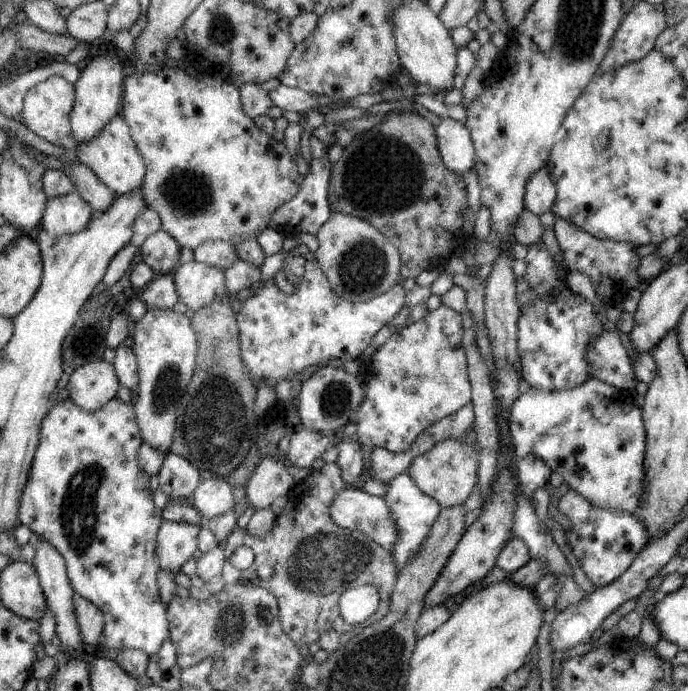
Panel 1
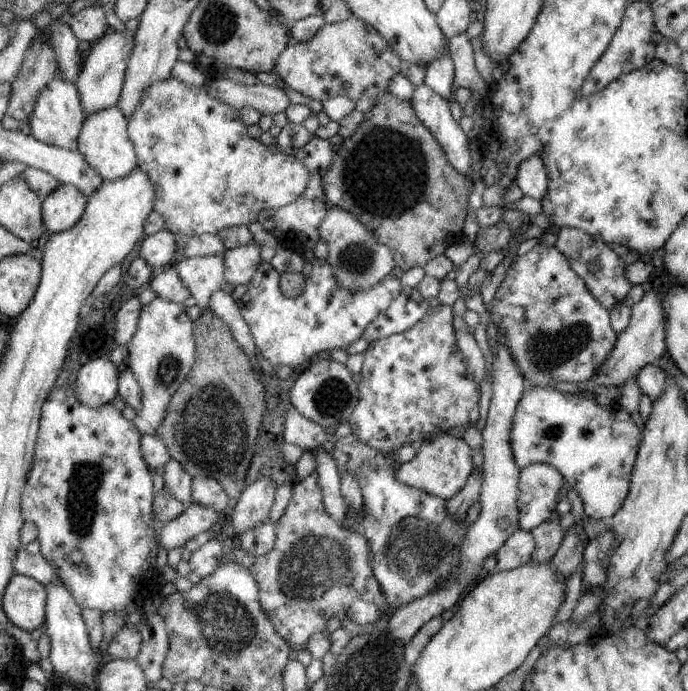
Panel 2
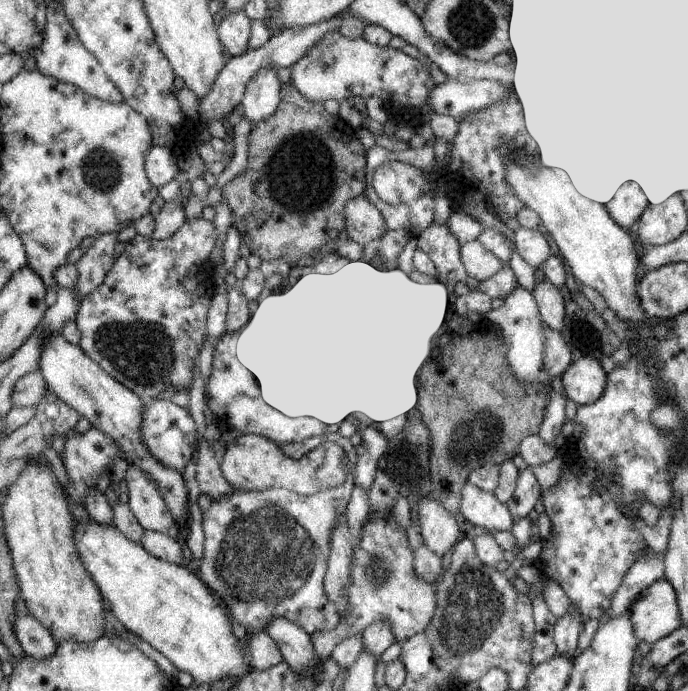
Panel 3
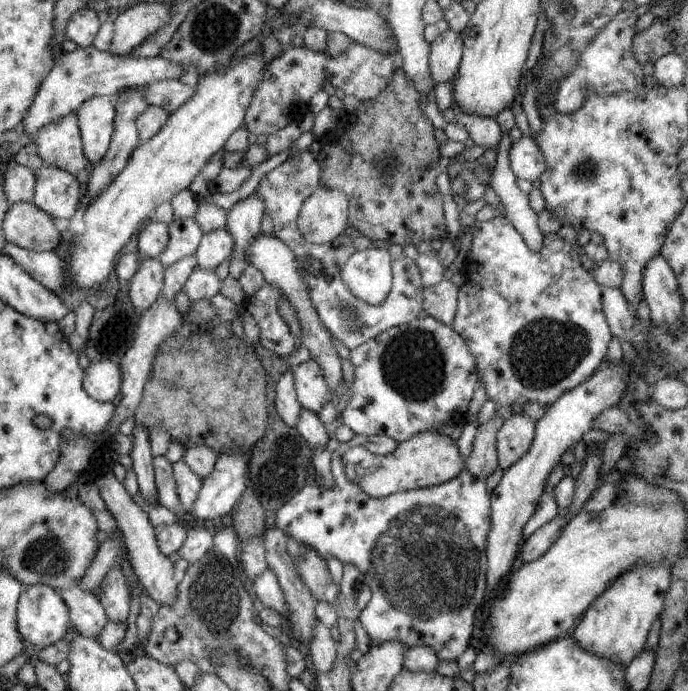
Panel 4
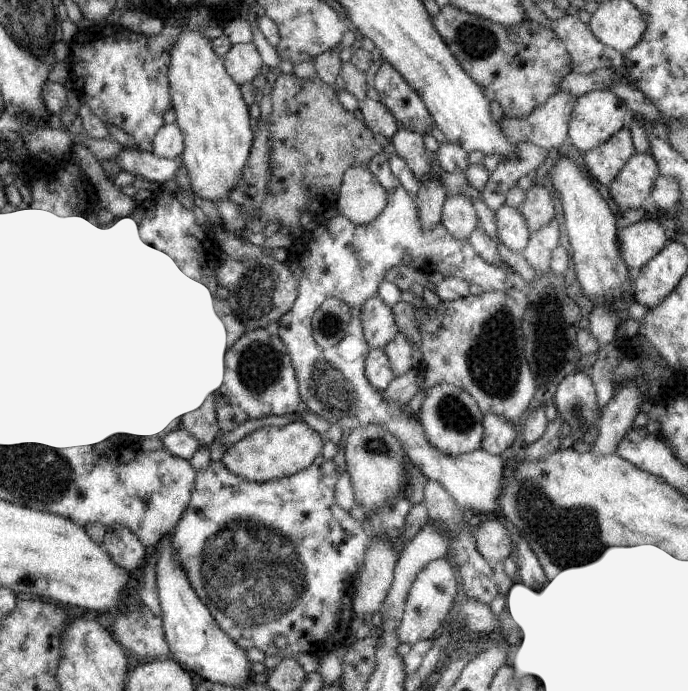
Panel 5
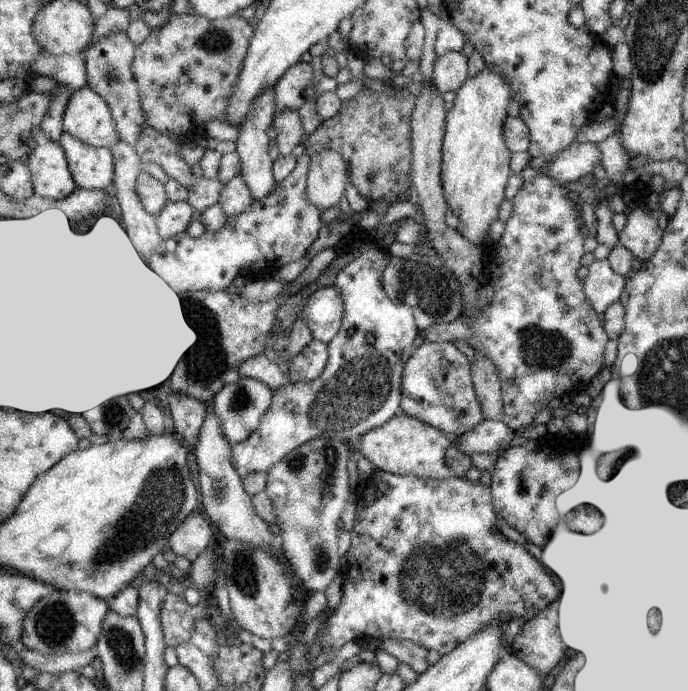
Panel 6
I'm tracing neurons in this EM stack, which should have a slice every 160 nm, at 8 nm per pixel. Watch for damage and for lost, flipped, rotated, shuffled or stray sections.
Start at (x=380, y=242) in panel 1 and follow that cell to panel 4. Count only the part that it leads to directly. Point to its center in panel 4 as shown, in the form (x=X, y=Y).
(x=325, y=216)

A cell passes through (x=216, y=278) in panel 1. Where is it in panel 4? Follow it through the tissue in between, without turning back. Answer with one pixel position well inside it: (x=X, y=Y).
(x=217, y=246)

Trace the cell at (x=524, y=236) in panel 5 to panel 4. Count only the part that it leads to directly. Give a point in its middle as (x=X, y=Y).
(x=187, y=235)

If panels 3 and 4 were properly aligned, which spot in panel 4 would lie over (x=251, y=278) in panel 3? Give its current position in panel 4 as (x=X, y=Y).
(x=436, y=278)

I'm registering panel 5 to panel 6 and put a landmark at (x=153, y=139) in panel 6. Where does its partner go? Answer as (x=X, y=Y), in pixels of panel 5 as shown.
(x=534, y=139)

